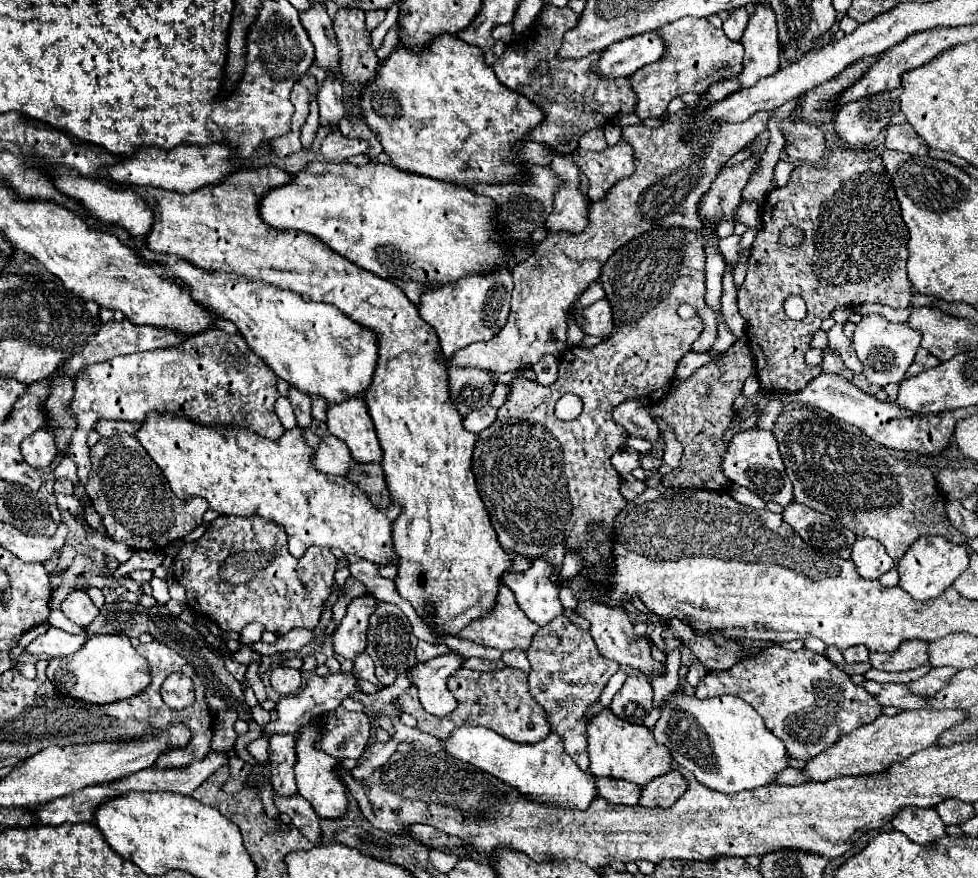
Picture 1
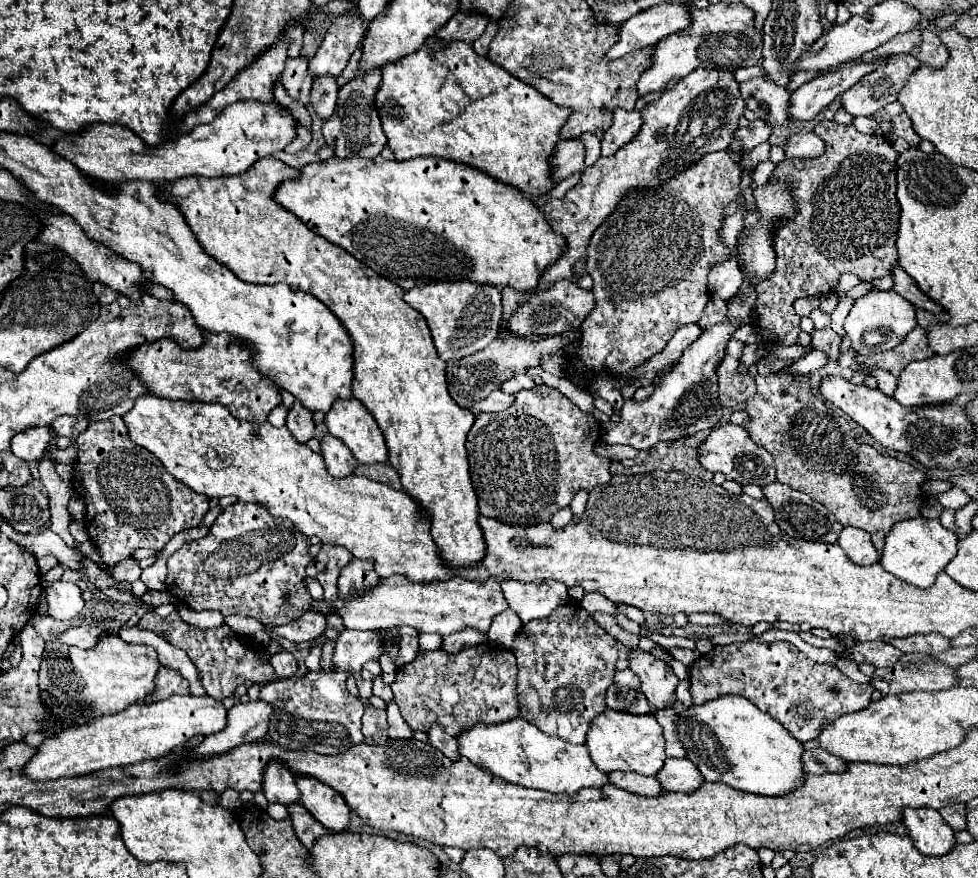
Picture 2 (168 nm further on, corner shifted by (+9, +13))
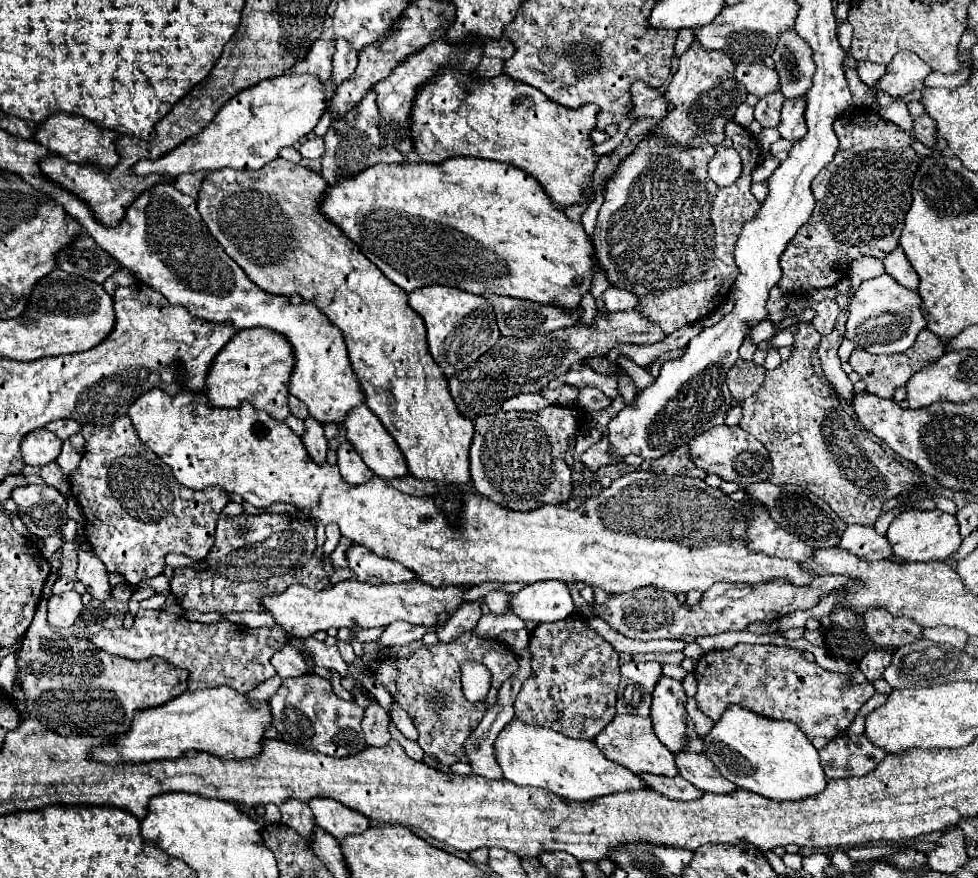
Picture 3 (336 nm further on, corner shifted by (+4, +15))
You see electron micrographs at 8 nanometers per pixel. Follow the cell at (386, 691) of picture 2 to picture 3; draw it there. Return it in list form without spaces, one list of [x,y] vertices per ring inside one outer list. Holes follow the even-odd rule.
[[[393,705],[393,725],[411,741],[417,741],[419,733],[415,731],[415,725],[411,725],[411,719],[407,717],[407,713],[403,709],[399,709],[397,705]]]

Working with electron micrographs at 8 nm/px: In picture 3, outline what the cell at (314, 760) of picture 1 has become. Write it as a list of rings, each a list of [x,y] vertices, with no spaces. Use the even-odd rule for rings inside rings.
[[[315,799],[309,801],[309,807],[315,815],[317,825],[333,835],[339,843],[347,835],[359,835],[369,829],[369,819],[363,817],[361,813],[355,813],[347,809],[345,805],[339,805],[337,801],[327,801],[327,799]]]

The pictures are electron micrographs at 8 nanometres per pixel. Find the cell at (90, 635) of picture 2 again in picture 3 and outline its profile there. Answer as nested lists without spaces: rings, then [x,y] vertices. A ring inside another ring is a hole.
[[[139,609],[135,615],[135,625],[131,629],[101,631],[93,635],[93,643],[117,657],[143,661],[151,657],[161,657],[179,669],[191,671],[191,689],[219,687],[227,685],[239,689],[239,693],[249,693],[259,683],[275,675],[269,663],[271,655],[279,651],[289,641],[287,631],[279,625],[249,629],[243,625],[231,625],[229,621],[217,621],[211,625],[189,623],[185,617],[167,615],[163,611]]]

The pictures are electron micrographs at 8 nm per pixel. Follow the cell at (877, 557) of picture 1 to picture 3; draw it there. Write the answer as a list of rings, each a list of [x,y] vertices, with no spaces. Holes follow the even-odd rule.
[[[847,525],[839,545],[863,561],[889,559],[893,555],[887,537],[879,535],[873,527],[865,525]]]

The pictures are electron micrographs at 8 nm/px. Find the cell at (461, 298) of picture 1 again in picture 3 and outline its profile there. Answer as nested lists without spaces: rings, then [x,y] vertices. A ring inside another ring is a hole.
[[[431,285],[415,289],[409,295],[409,307],[423,317],[427,327],[429,353],[443,369],[443,375],[447,379],[473,365],[499,339],[495,313],[485,297],[463,293],[445,285]]]

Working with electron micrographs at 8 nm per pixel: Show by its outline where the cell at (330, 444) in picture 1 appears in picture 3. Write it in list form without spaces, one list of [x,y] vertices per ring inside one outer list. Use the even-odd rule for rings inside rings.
[[[343,443],[337,449],[337,465],[341,469],[341,477],[351,485],[361,485],[373,477],[373,471],[363,463],[359,453],[351,443]]]

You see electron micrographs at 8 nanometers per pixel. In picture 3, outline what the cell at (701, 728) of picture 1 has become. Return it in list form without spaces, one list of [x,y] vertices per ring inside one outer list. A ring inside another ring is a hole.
[[[733,705],[713,725],[711,733],[703,737],[705,755],[711,757],[723,777],[737,787],[775,801],[797,801],[817,795],[825,785],[819,753],[807,735],[791,721],[775,721],[757,717],[755,713]]]

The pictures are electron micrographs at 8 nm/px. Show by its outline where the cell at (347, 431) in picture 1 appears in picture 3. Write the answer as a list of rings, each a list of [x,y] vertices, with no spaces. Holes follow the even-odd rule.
[[[367,405],[355,407],[347,419],[345,419],[345,429],[347,429],[347,439],[351,441],[351,445],[357,449],[357,453],[361,455],[361,459],[367,463],[367,467],[383,477],[383,479],[395,479],[395,477],[405,477],[407,471],[407,463],[405,457],[399,449],[399,445],[395,443],[395,439],[389,437],[387,429],[381,425],[381,421],[375,417],[375,413],[371,413],[371,409],[367,409]]]

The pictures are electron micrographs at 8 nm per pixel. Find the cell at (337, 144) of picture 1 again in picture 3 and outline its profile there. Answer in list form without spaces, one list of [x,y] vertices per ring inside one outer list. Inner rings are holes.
[[[337,39],[337,51],[335,51],[335,85],[339,85],[341,81],[345,81],[347,77],[353,75],[355,67],[357,67],[357,49],[351,47],[351,43],[347,39]]]

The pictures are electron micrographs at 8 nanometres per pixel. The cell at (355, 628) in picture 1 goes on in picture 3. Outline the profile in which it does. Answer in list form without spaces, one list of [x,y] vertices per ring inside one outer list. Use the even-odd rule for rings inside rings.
[[[353,543],[347,549],[347,561],[349,561],[347,567],[355,571],[355,577],[359,581],[377,581],[379,585],[379,583],[405,583],[417,579],[417,575],[405,565],[379,557],[357,543]]]

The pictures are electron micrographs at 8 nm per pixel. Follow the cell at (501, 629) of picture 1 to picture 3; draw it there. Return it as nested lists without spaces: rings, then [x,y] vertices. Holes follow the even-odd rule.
[[[357,579],[341,581],[331,585],[323,591],[311,591],[303,585],[291,585],[287,591],[279,595],[263,597],[261,605],[269,611],[277,625],[281,625],[291,637],[307,639],[313,637],[317,631],[327,631],[329,627],[341,629],[369,629],[369,627],[383,627],[393,621],[407,621],[411,625],[435,625],[441,611],[455,613],[463,599],[461,587],[431,587],[421,581],[399,583],[399,585],[371,585],[361,583]]]

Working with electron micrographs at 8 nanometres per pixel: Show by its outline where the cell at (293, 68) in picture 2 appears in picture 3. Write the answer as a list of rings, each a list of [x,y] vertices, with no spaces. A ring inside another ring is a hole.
[[[317,39],[311,47],[311,53],[299,61],[299,65],[293,69],[293,73],[311,73],[319,75],[321,81],[327,81],[333,75],[333,53],[335,53],[335,41],[333,39]]]

